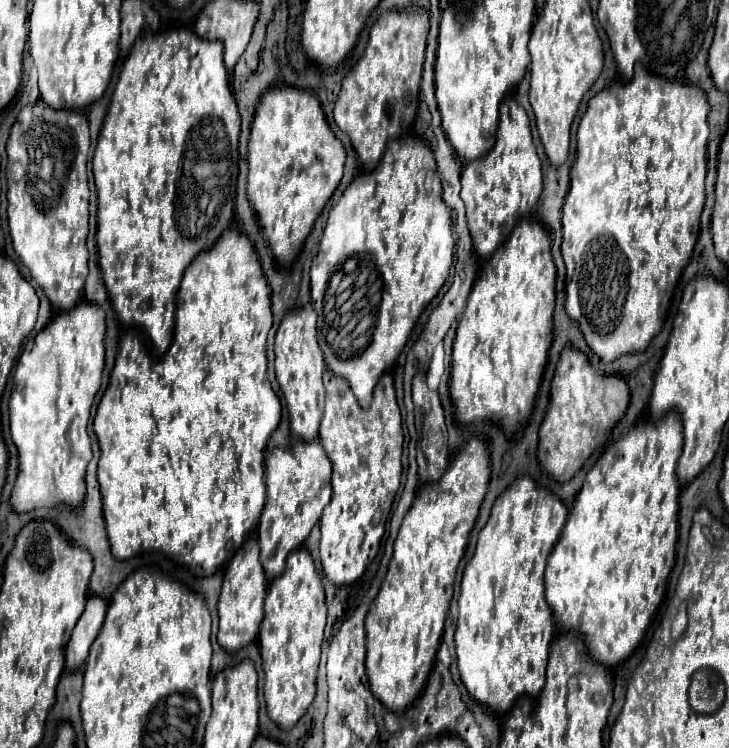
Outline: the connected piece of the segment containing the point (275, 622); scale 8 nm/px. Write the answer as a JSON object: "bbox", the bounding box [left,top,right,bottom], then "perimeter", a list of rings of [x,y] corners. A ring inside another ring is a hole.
{"bbox":[259,548,327,730],"perimeter":[[[297,548],[287,558],[285,572],[273,580],[265,598],[265,618],[259,632],[259,650],[265,670],[265,700],[271,720],[281,730],[291,730],[315,698],[315,680],[323,644],[327,606],[323,584],[307,548]]]}

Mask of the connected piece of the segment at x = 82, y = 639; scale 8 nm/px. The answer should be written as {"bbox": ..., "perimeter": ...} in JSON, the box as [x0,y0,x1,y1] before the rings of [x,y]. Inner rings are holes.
{"bbox":[65,596,107,672],"perimeter":[[[89,596],[85,612],[81,614],[65,650],[65,656],[67,656],[65,666],[69,672],[75,672],[85,664],[89,648],[101,630],[105,612],[107,612],[107,602],[99,596]]]}

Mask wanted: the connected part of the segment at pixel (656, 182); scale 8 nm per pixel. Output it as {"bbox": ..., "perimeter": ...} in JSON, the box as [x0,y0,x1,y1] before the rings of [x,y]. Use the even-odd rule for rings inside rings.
{"bbox":[563,64,709,362],"perimeter":[[[637,64],[635,68],[635,78],[629,84],[613,84],[599,94],[595,94],[589,100],[587,112],[583,114],[577,130],[577,158],[571,168],[571,188],[565,198],[563,206],[563,260],[567,266],[567,278],[565,278],[565,292],[567,292],[567,314],[571,320],[579,322],[579,328],[583,332],[583,338],[587,346],[603,360],[603,362],[613,362],[619,356],[625,354],[635,354],[643,352],[651,340],[661,332],[663,320],[665,320],[668,310],[668,301],[673,296],[675,284],[681,278],[683,268],[687,266],[697,236],[699,236],[699,216],[703,212],[705,204],[705,174],[707,174],[707,138],[709,138],[709,126],[707,126],[707,96],[703,90],[687,84],[675,84],[665,78],[655,78],[649,76],[647,70]]]}

